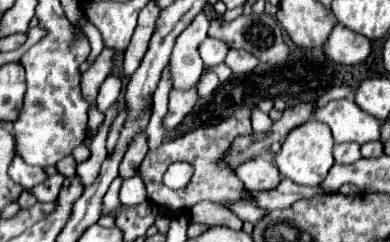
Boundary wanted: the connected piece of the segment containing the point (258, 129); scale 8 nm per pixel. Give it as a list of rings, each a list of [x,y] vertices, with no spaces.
[[[252,108],[252,128],[256,134],[266,134],[272,128],[272,118],[264,112],[260,112],[258,108]]]

